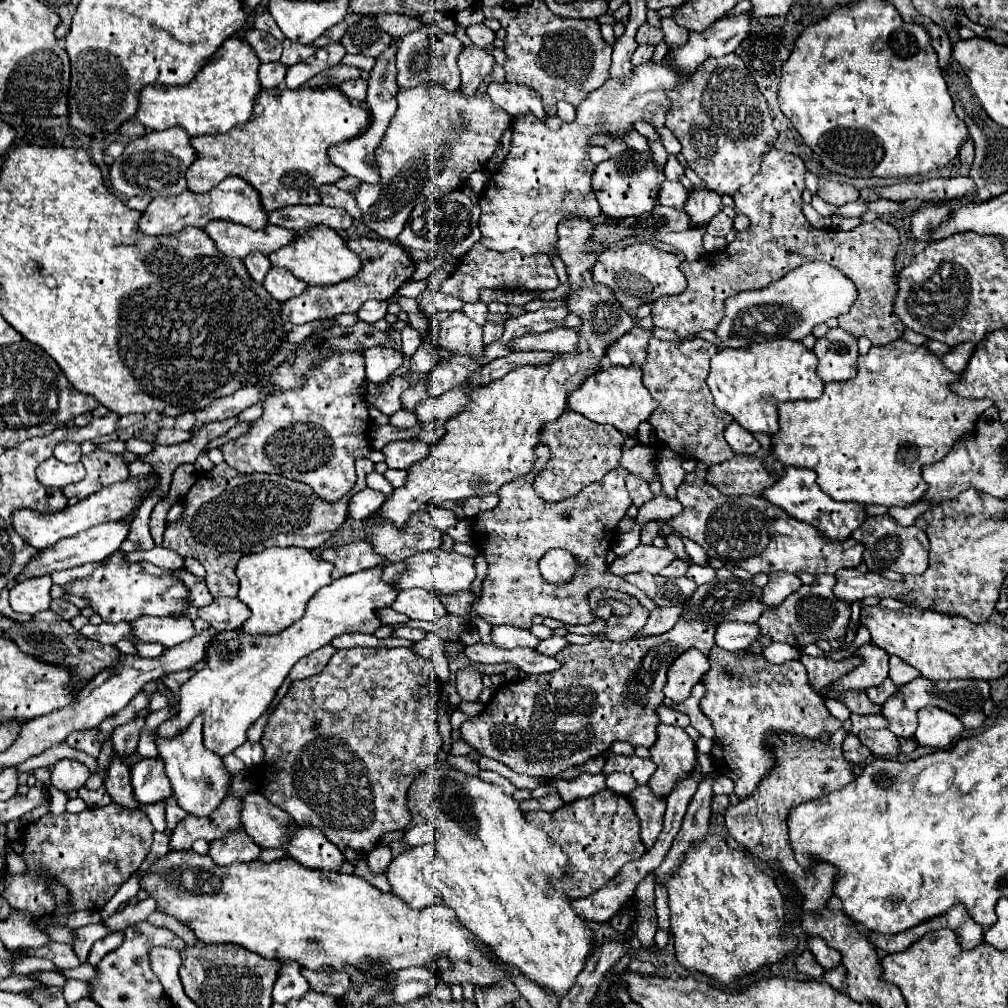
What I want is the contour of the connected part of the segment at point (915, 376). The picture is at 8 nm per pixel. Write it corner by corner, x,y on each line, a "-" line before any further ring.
894,340
886,346
872,346
868,354
858,358
858,376
846,382
828,382
824,386
824,394
818,400
792,400
792,402
784,402
780,404
780,430
776,434
772,434
772,456
782,464
782,466
796,466
796,468
810,468
818,474
818,486
822,488
822,492
826,492
830,498
834,500
842,500
842,502
858,502
858,504
882,504
886,508
890,506
910,506
914,502
920,500
920,496
926,492
926,482
922,480
920,468
926,464
934,464
938,460
942,460
954,446
954,442
968,434
974,428
976,418
992,406
990,400
970,400
970,398
958,398
954,396
948,386
952,382
958,380
958,374
946,370
944,366
940,366
940,358
930,354
924,346
914,346
908,344
904,340

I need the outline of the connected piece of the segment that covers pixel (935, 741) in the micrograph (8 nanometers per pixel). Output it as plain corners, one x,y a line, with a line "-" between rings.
924,708
918,714
918,730
914,738
920,746
948,748
964,732
964,724
954,714
936,708

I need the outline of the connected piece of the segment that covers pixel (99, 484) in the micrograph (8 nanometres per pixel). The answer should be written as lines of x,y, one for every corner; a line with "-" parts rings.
94,450
82,456
82,464
86,468
84,480
76,484
68,484
62,490
68,498
84,500
90,494
128,478
128,464
124,462
124,456
120,454
112,454
106,450

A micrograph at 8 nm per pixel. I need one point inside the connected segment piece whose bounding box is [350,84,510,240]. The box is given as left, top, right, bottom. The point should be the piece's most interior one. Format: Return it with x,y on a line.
435,141

